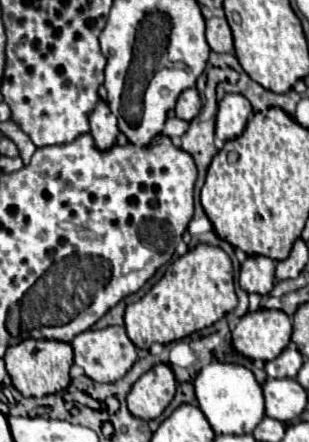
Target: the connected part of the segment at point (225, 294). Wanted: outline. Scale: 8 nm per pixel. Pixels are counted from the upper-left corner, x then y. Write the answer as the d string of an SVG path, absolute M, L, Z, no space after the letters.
M198 245L178 257L164 277L140 301L126 307L124 325L130 341L140 349L150 349L154 343L172 343L188 337L194 331L210 327L238 305L234 293L234 271L230 257L212 245Z

